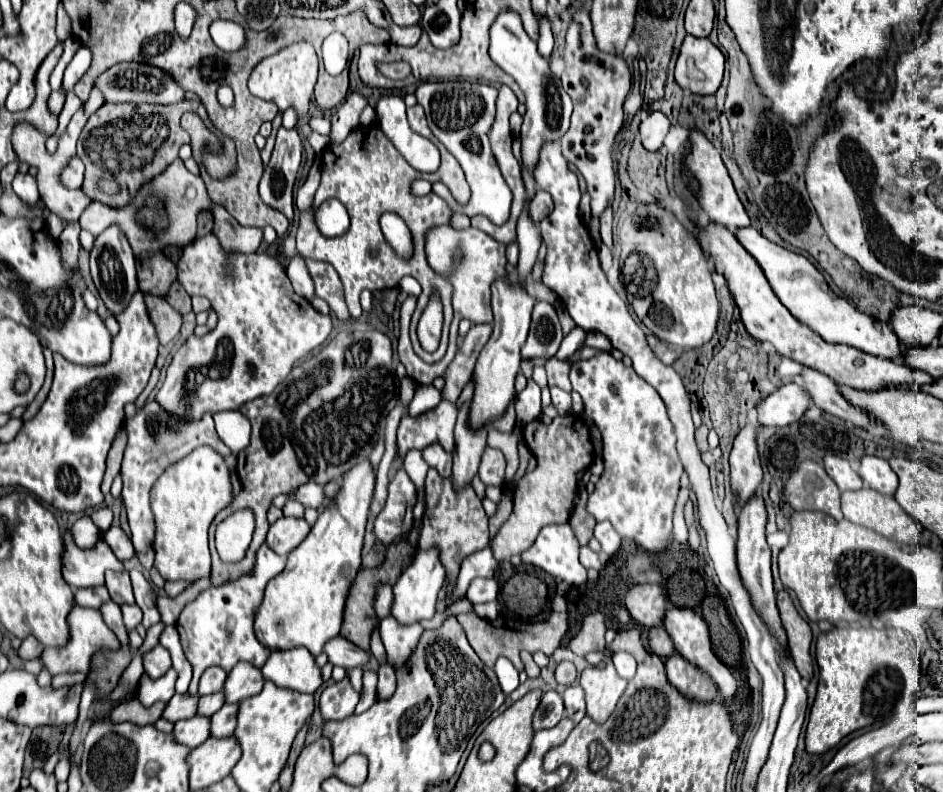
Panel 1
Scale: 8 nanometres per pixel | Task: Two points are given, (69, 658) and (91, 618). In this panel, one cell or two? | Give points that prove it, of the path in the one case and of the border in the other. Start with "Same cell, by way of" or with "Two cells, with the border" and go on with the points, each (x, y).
Same cell, by way of (81, 638)

